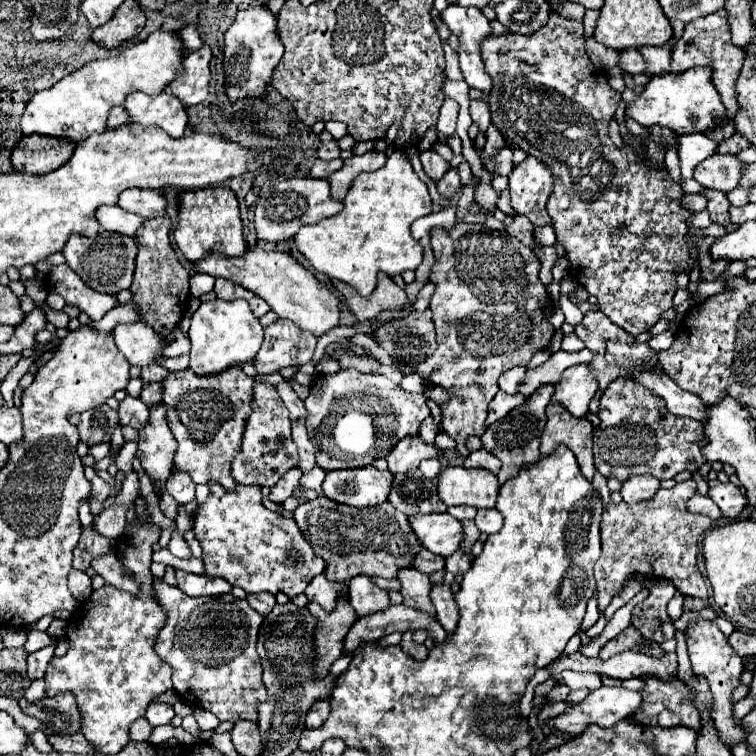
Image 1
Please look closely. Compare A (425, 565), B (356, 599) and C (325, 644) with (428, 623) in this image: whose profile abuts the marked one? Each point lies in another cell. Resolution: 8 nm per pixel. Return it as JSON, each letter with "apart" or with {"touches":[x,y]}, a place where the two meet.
{"A":"apart","B":{"touches":[367,613]},"C":{"touches":[347,633]}}

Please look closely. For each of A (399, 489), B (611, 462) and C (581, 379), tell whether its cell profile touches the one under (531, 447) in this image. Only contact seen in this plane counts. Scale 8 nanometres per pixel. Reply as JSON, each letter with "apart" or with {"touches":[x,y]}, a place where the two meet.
{"A":"apart","B":"apart","C":{"touches":[552,392]}}

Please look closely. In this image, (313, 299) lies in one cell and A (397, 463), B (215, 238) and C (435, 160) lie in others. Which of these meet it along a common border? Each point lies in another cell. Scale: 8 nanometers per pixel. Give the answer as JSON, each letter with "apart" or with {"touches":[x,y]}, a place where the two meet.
{"A":"apart","B":{"touches":[221,254]},"C":"apart"}

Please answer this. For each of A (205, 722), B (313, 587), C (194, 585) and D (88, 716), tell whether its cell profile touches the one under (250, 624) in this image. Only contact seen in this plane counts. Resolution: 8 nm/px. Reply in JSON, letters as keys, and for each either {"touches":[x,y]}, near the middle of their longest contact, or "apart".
{"A":{"touches":[209,712]},"B":"apart","C":{"touches":[200,596]},"D":{"touches":[159,631]}}

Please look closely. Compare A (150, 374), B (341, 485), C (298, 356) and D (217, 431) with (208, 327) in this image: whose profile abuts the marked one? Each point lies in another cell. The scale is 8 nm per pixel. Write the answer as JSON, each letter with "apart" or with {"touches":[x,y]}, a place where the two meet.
{"A":"apart","B":"apart","C":{"touches":[261,344]},"D":{"touches":[210,374]}}

